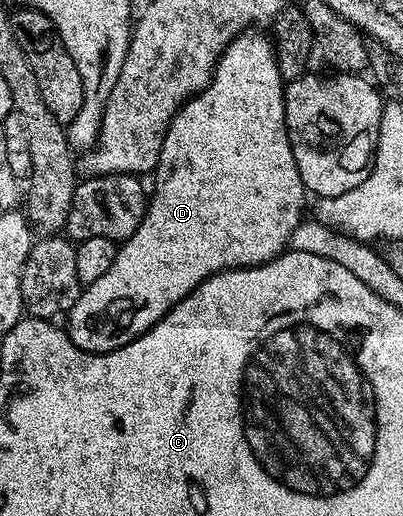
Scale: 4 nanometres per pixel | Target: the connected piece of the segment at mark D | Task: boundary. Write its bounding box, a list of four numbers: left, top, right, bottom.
[67,31,307,353]

